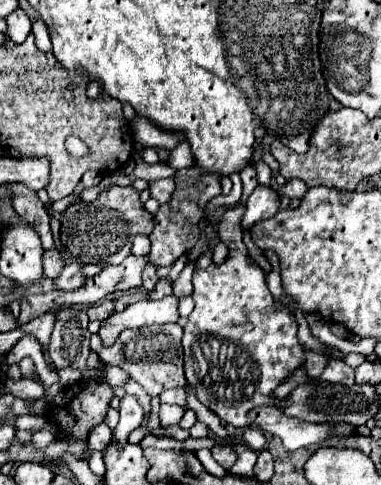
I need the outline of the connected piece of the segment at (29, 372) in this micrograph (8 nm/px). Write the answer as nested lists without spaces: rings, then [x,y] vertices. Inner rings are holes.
[[[29,356],[23,358],[19,366],[21,366],[21,374],[23,374],[25,378],[29,378],[29,380],[33,380],[33,382],[37,382],[37,384],[43,384],[41,378],[37,376],[37,372],[35,372],[35,364],[33,364],[33,360],[31,360]]]

